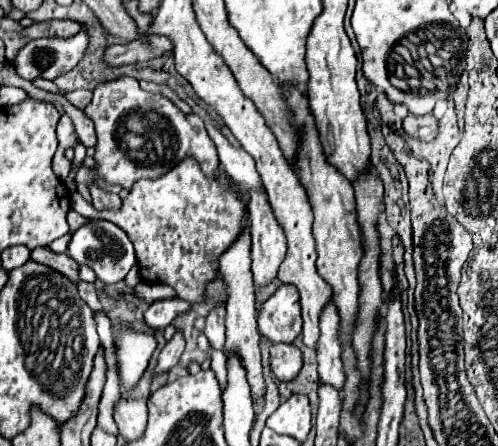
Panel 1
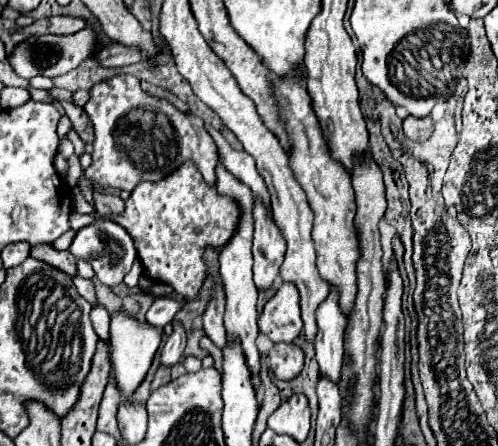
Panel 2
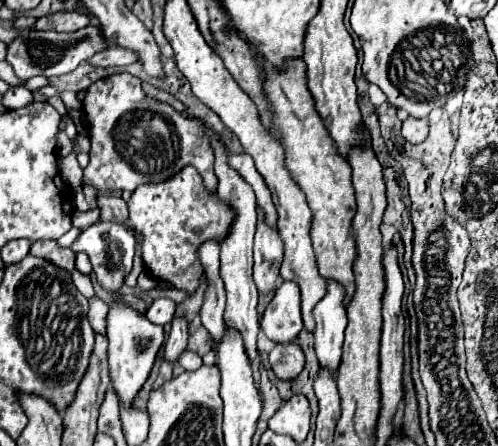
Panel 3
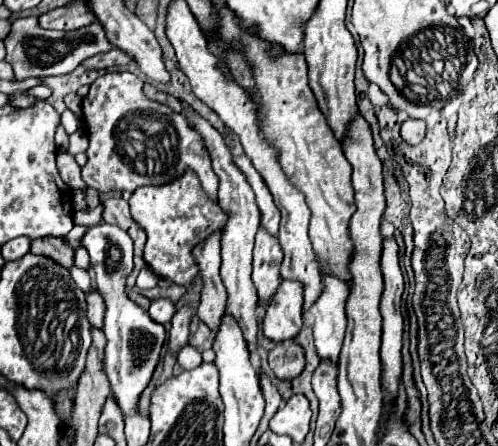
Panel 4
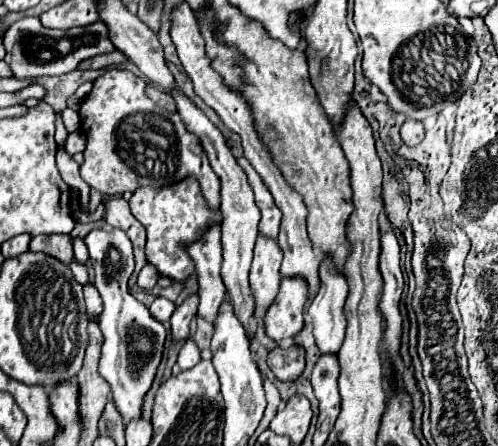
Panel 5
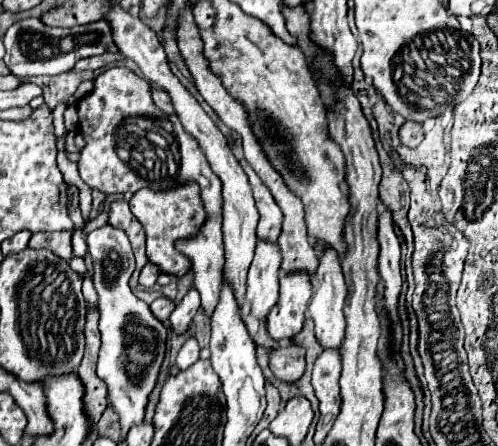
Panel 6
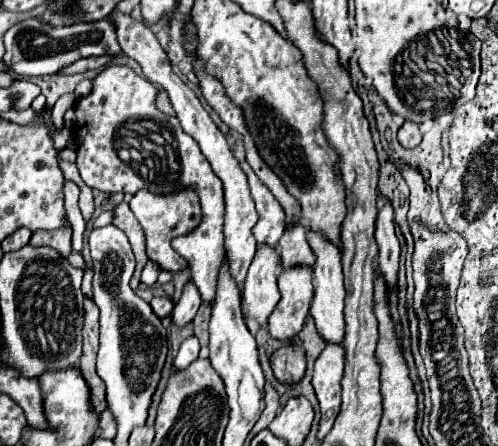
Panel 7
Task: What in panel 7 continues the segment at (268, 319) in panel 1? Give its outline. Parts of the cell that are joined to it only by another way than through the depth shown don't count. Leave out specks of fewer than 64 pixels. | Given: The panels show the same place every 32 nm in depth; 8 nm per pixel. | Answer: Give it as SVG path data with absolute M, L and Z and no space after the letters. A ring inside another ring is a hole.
M296 266L282 270L278 276L278 288L282 298L268 320L268 332L276 340L288 340L294 338L306 322L314 296L312 268Z

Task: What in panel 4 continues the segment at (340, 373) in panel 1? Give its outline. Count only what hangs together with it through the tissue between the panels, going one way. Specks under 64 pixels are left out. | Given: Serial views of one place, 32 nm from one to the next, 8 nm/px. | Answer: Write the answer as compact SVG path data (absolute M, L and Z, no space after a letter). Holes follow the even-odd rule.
M322 272L322 278L324 292L310 308L314 318L314 342L320 358L330 358L336 362L346 330L344 304L348 298L348 284L328 272Z

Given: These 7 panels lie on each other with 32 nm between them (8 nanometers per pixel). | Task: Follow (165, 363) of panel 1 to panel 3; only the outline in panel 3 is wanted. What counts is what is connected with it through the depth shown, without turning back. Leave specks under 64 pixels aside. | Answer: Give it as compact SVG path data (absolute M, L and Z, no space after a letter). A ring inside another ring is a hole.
M176 316L172 320L172 330L170 330L168 340L166 340L164 358L176 362L178 356L182 354L182 350L186 348L186 342L188 342L188 320L184 316Z

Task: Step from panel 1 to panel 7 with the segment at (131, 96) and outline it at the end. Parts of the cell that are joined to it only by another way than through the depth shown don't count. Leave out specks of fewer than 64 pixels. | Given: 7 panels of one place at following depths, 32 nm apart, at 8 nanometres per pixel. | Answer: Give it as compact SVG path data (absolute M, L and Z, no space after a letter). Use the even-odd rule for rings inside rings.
M108 66L96 78L92 92L76 104L76 124L72 128L78 140L76 164L82 180L102 192L148 190L154 194L176 194L194 188L202 206L202 220L196 230L176 236L172 248L186 260L202 300L212 302L216 292L216 274L224 256L224 190L220 178L200 152L200 146L188 136L178 118L166 116L156 108L158 88L138 76L130 66Z

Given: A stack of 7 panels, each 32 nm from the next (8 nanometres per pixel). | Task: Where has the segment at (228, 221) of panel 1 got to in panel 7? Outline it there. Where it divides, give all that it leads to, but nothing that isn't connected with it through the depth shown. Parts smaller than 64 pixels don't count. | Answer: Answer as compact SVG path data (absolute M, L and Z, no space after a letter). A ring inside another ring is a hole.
M140 190L138 194L134 194L134 198L130 200L130 210L134 212L134 216L138 218L144 234L146 234L146 254L152 262L156 262L162 270L180 270L186 266L184 258L180 254L176 254L170 246L170 240L174 236L186 234L190 230L194 230L200 224L200 204L198 204L198 196L194 190L184 190L170 196L156 196L152 192Z

